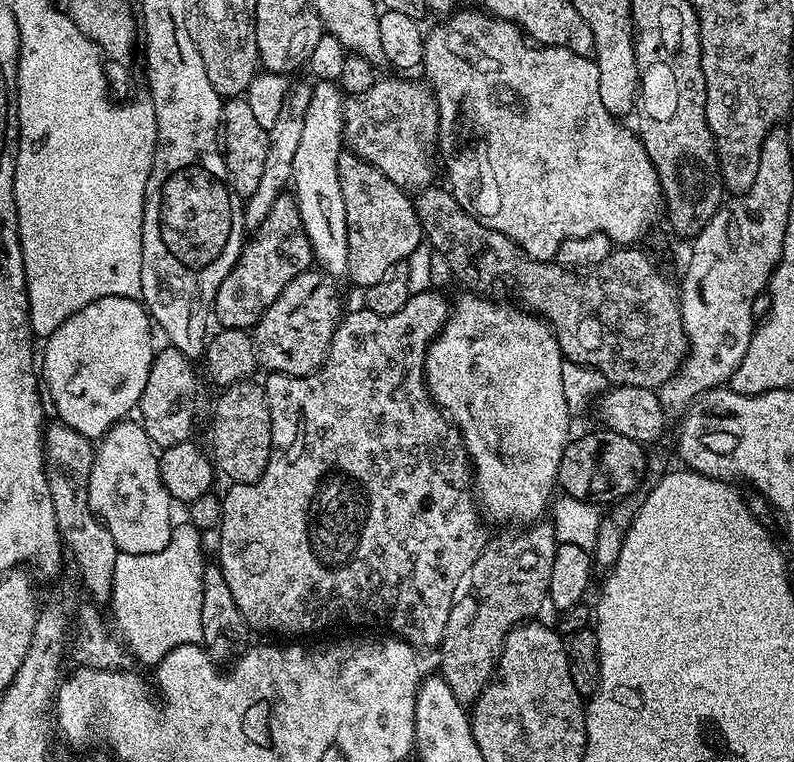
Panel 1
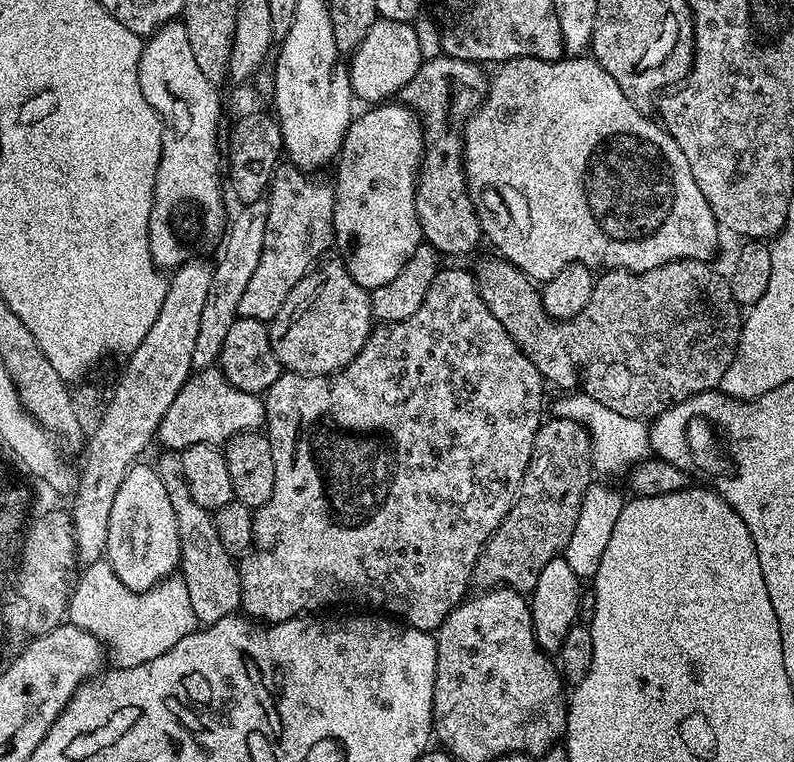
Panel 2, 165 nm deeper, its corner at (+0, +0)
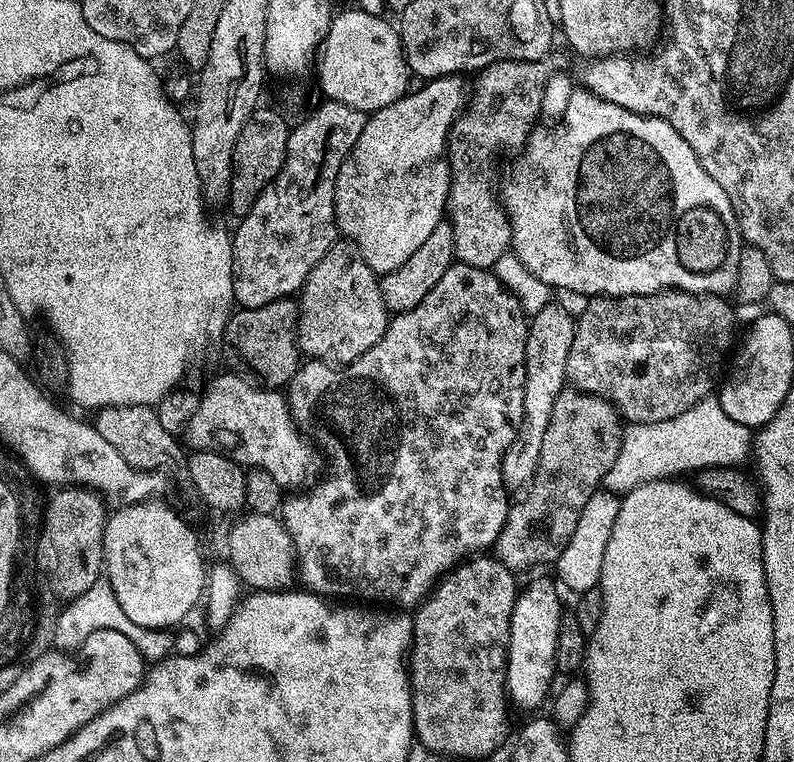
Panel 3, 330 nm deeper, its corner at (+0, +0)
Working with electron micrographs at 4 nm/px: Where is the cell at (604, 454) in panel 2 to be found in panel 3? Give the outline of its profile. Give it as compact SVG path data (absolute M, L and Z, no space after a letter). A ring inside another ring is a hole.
M709 396L699 400L689 410L678 414L676 418L670 418L663 422L631 424L625 427L623 440L620 443L618 458L614 466L604 475L603 489L623 496L632 492L640 485L651 481L667 480L683 476L689 472L695 473L701 468L735 466L742 464L742 460L749 457L754 443L753 431L744 424L730 418L721 406L719 397Z

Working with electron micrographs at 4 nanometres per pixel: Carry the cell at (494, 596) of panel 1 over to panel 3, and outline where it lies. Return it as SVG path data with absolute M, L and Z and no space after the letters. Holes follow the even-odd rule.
M568 386L554 402L550 422L543 435L542 452L539 455L538 467L532 481L527 485L526 493L520 501L513 503L508 510L504 529L498 534L494 545L494 555L513 574L521 574L527 568L536 568L539 564L555 565L566 550L567 543L574 535L575 527L585 509L590 496L601 487L604 475L618 458L620 443L623 440L625 425L616 407L597 396L579 392Z

